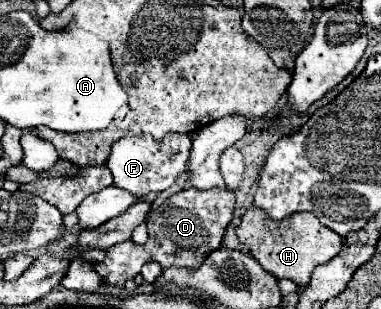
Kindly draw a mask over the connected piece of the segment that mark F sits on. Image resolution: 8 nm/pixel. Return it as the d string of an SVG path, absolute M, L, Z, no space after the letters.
M125 136L119 142L123 142L123 148L119 148L119 150L115 148L115 152L107 160L107 168L113 174L115 186L119 186L135 196L145 196L149 192L167 190L177 180L177 176L183 174L183 172L171 172L157 162L157 142L151 140L151 136Z

